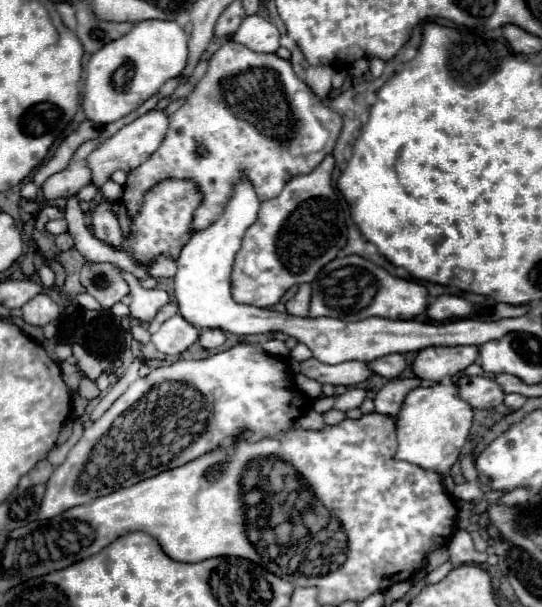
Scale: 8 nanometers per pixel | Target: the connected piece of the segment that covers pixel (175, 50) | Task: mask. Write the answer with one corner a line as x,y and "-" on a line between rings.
144,20
110,44
94,52
86,66
86,96
82,108
86,118
98,124
110,124
158,92
158,88
186,68
188,62
188,34
176,24
166,20

